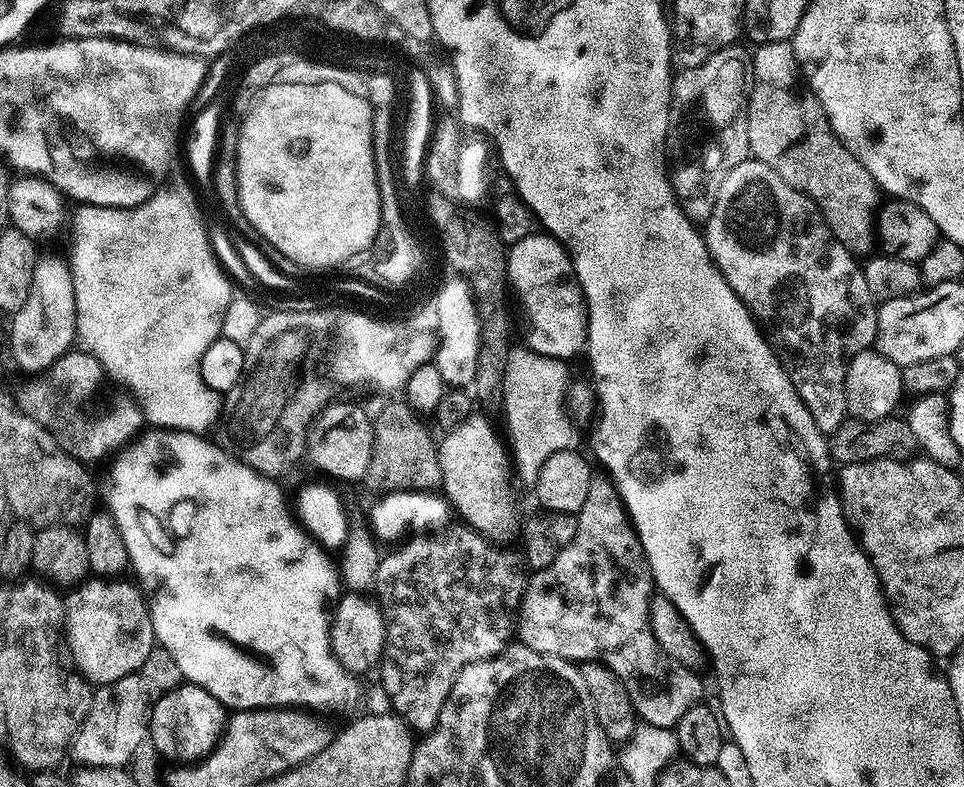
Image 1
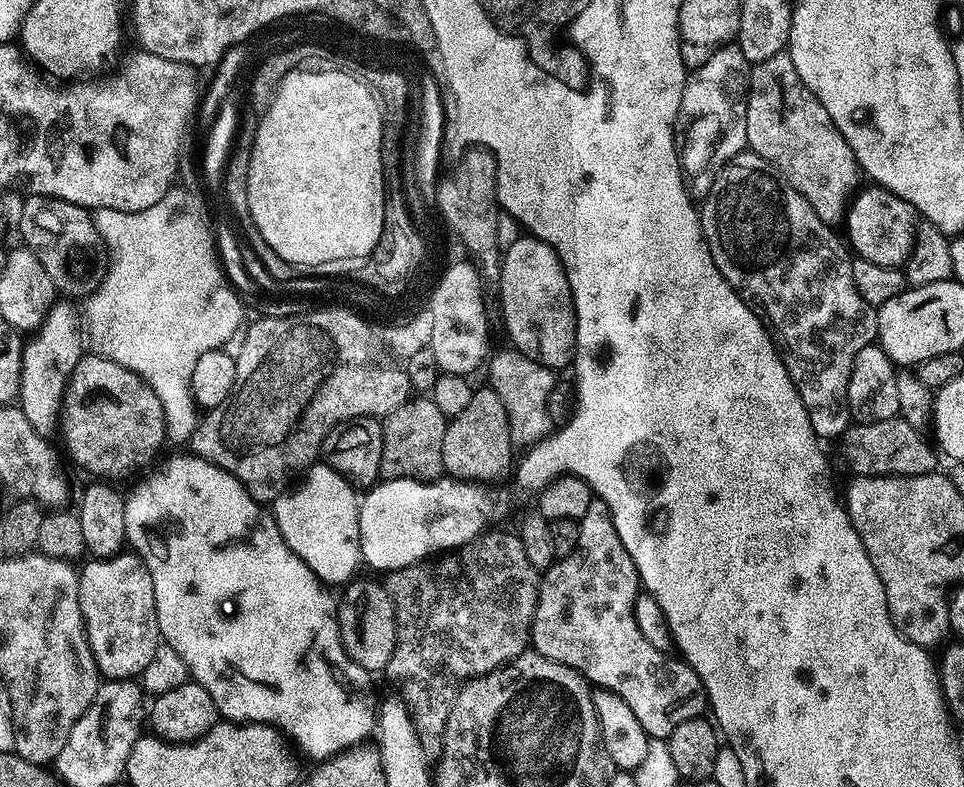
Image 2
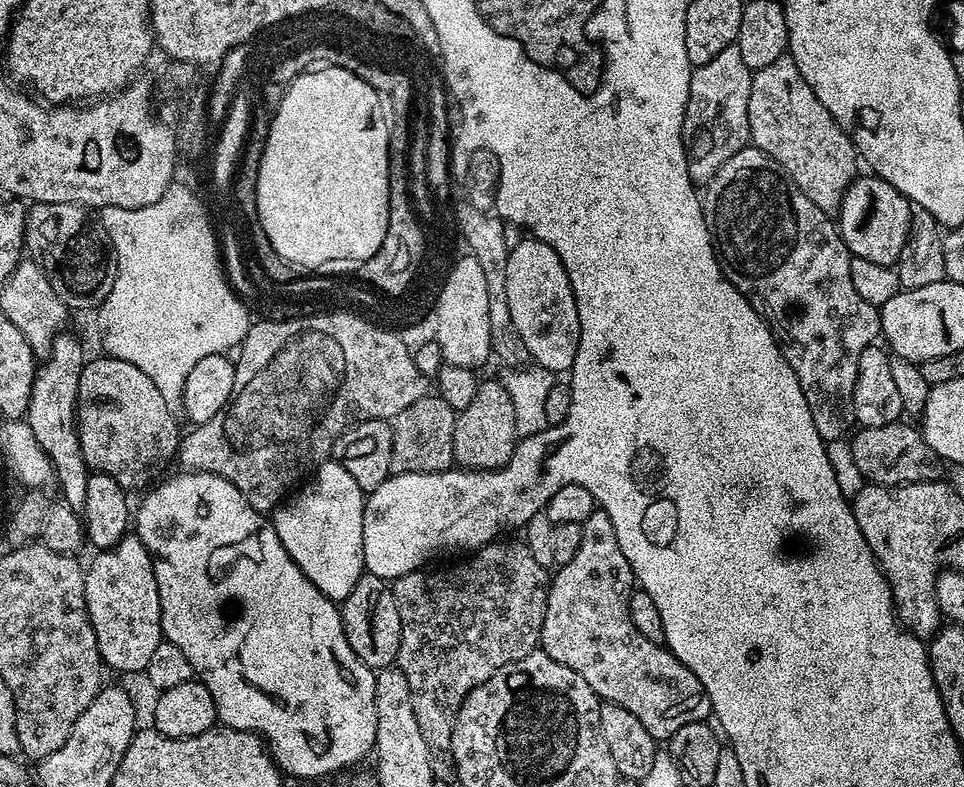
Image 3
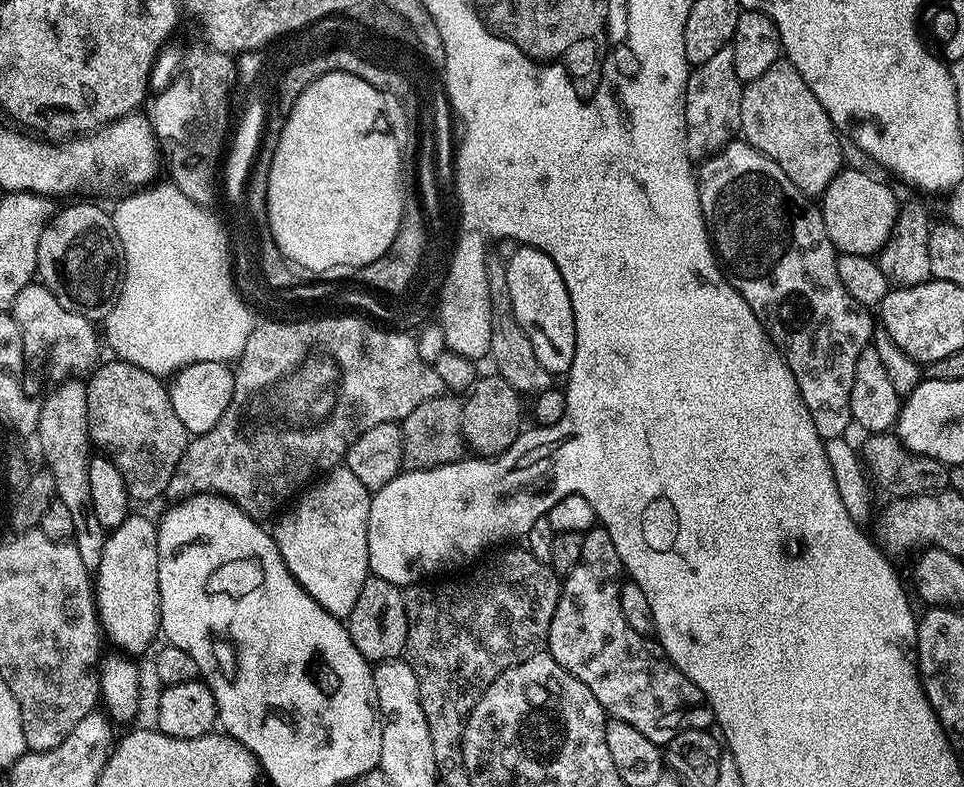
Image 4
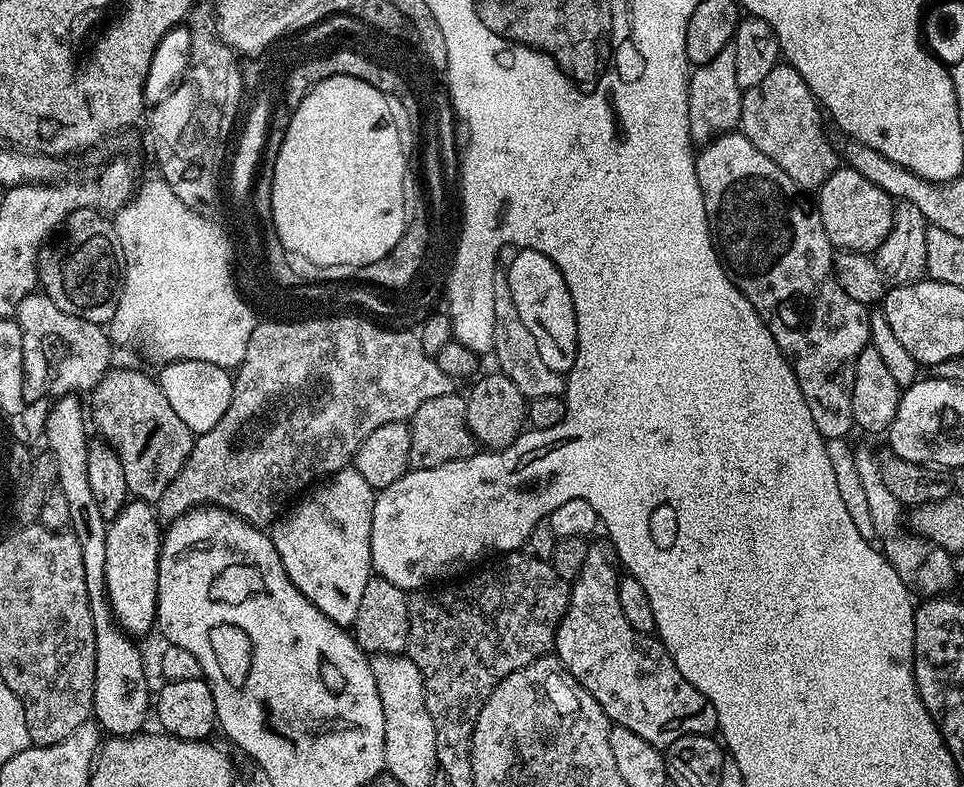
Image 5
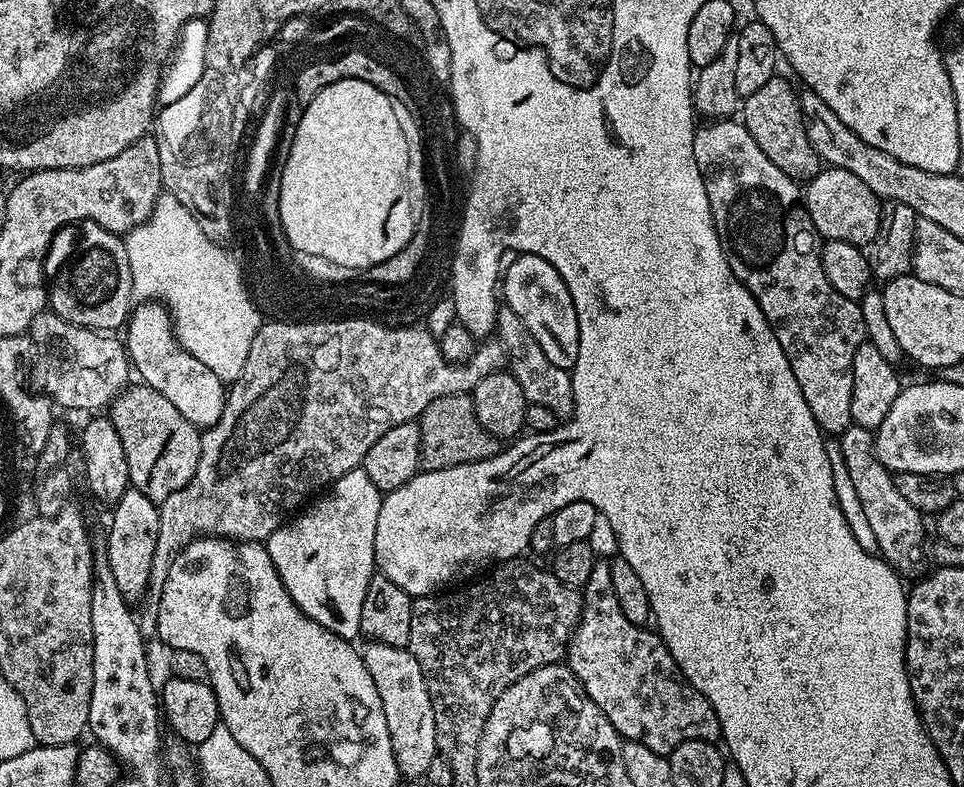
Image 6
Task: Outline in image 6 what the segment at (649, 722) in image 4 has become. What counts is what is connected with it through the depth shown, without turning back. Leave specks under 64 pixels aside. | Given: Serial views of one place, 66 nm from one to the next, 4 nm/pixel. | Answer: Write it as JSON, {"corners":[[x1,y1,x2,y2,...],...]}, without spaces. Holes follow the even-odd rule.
{"corners":[[597,559,582,595,584,605,580,620,572,629,572,639,568,642,566,667,578,678,588,697,596,703,598,710,602,710,619,736,624,740,642,742,642,746,650,746,650,750,665,754,673,752,682,742,719,741,720,723,714,706,710,706,710,702,706,702,706,698,702,698,702,694,698,694,698,690,694,690,691,682,682,675,680,667,674,662,672,650,664,644,663,635,630,623,626,614,622,614,622,606,618,606,618,598,614,595,614,581,610,578,607,559]]}

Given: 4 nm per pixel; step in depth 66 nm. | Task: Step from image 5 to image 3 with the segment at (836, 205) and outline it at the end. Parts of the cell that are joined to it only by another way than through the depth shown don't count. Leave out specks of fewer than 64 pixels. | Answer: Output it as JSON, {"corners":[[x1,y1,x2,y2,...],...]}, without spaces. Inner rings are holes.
{"corners":[[857,175,851,186,844,191,838,209,840,237,852,256,866,258,866,262,892,266,904,255,904,247,908,245,908,238,912,235,914,205,902,193,894,190,894,186,890,186,890,182,886,182,881,176,867,175]]}

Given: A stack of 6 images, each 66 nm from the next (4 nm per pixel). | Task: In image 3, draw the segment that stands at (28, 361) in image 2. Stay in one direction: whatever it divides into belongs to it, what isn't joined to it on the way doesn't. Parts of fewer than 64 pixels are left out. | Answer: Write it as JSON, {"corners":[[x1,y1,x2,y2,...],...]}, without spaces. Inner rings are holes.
{"corners":[[57,334,52,339,52,345,43,357,44,365,35,369,30,385,26,421,33,430,38,445,49,456,55,483,60,484,63,502,80,510,86,502,86,482,90,475,89,466,82,458,76,433,76,390,80,372,86,363,86,355,84,356,83,346,74,337,64,335]]}

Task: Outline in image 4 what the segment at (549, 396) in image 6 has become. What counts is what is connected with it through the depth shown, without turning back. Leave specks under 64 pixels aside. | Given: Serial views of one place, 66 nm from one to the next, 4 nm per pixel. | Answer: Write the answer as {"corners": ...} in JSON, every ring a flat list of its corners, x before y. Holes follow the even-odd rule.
{"corners":[[495,252,487,253,483,257,487,282,486,306,491,310,489,357,496,366,497,375,510,382,517,392,521,394,527,394,530,391,531,393,539,392,551,387,552,374,538,362,529,338,514,318,505,266,506,262]]}

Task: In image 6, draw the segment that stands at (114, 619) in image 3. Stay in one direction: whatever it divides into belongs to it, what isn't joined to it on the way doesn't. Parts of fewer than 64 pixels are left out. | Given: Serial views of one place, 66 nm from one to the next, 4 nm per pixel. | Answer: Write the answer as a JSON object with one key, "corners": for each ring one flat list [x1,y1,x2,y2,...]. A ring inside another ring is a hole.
{"corners":[[130,486,111,512,112,525,108,528,108,549,106,549,110,570,114,570,118,590,122,590,122,594,129,602,136,602,148,591,154,546,158,546,160,510,154,501,146,498,146,494]]}

